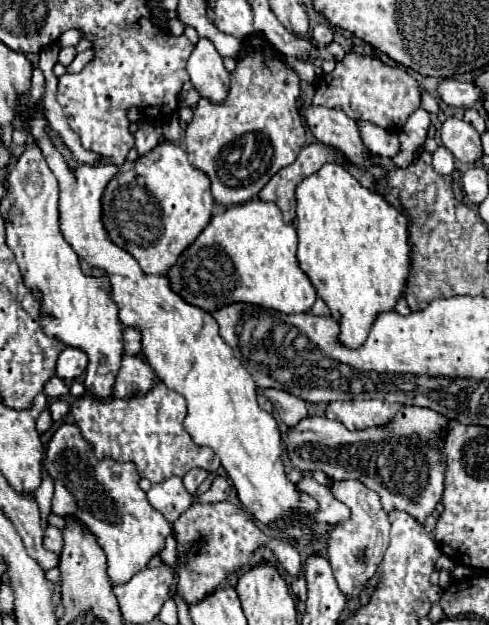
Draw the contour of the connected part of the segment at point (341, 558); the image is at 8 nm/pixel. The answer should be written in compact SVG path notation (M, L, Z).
M343 480L343 482L333 482L331 490L343 504L349 506L351 518L345 522L339 522L329 534L325 534L329 542L329 562L333 568L333 574L337 578L339 590L347 598L357 598L361 590L367 586L367 582L375 576L377 566L381 564L381 558L385 556L385 550L389 546L389 516L381 508L379 496L365 488L357 480Z

